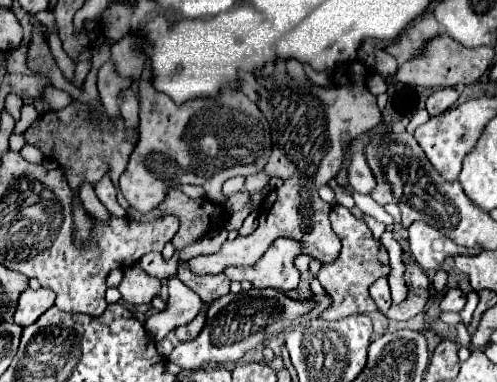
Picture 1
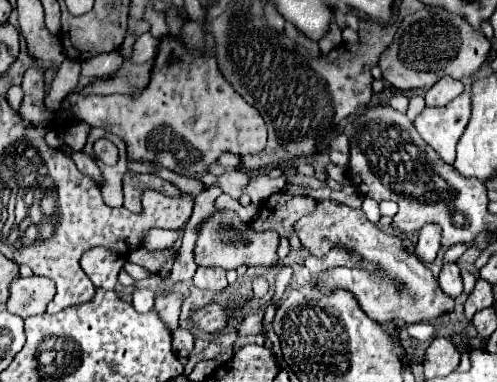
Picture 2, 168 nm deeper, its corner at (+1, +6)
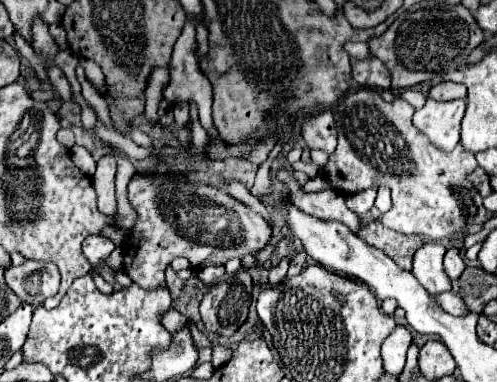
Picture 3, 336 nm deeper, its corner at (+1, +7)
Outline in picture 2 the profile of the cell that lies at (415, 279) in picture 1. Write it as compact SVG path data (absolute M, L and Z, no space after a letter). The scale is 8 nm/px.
M318 199L316 209L310 215L300 217L296 221L294 231L300 237L300 243L310 253L316 253L316 257L320 257L320 253L328 253L328 245L334 245L334 241L344 241L348 249L356 249L356 253L368 257L368 261L376 261L380 269L384 269L388 275L396 277L404 285L404 289L400 291L392 289L388 281L380 281L380 277L368 277L368 273L360 273L360 269L328 269L322 273L318 283L320 289L336 289L336 287L350 289L358 299L360 307L364 309L364 313L378 323L392 319L418 323L418 321L434 319L442 313L450 313L454 309L454 299L440 289L432 271L424 263L420 263L414 255L406 255L400 237L386 235L376 225L372 225L362 209L352 209L338 201Z

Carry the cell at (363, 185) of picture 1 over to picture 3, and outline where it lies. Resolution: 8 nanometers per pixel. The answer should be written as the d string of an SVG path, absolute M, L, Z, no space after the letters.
M330 110L314 116L302 126L302 136L312 150L324 150L332 154L336 150L336 122Z

